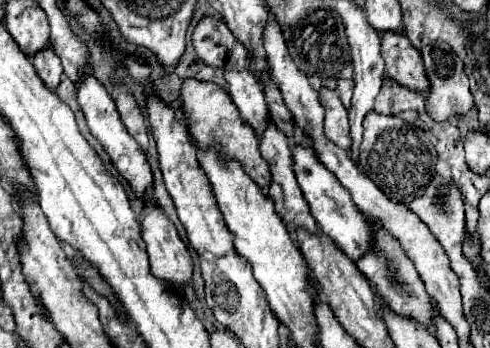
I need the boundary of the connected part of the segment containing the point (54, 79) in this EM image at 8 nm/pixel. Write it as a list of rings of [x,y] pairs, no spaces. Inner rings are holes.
[[[43,49],[43,51],[39,51],[31,61],[33,61],[33,67],[35,67],[37,75],[41,77],[41,81],[43,81],[49,89],[59,87],[63,69],[61,69],[61,61],[59,61],[57,55],[53,53],[53,49]]]

